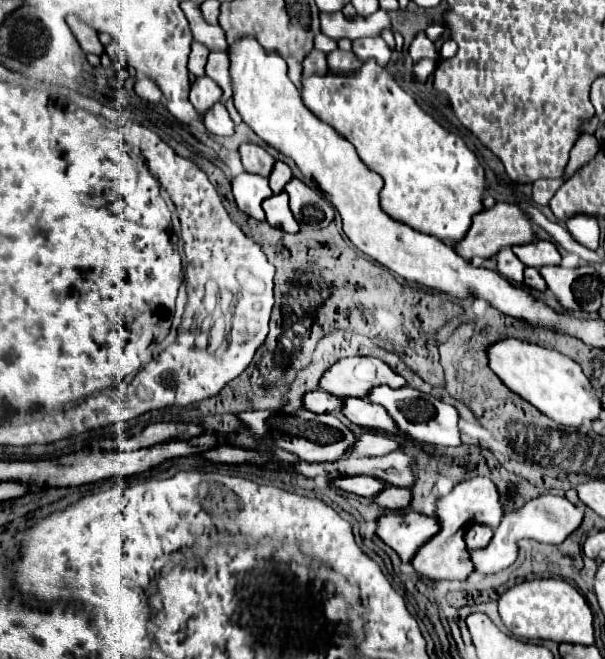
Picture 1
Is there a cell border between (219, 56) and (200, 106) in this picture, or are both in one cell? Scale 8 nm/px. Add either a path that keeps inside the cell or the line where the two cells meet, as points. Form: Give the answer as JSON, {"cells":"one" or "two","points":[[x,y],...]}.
{"cells":"two","points":[[205,74],[208,77],[210,77],[212,81],[215,81],[220,86],[220,89],[222,89],[221,102]]}

